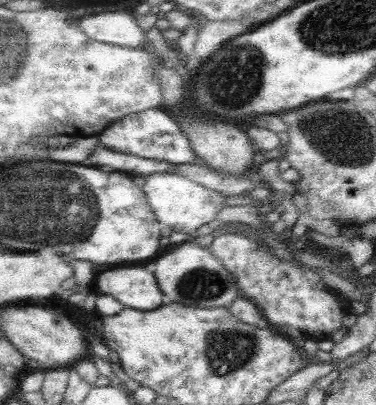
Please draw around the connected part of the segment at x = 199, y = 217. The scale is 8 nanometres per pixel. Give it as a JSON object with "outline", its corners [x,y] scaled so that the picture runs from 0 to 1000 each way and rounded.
{"outline":[[[457,425],[399,430],[399,435],[383,440],[375,467],[388,484],[388,499],[394,499],[415,548],[423,548],[434,570],[439,575],[484,575],[500,583],[532,563],[537,553],[566,543],[580,521],[596,514],[596,494],[601,494],[596,479],[543,464],[543,459]]]}

